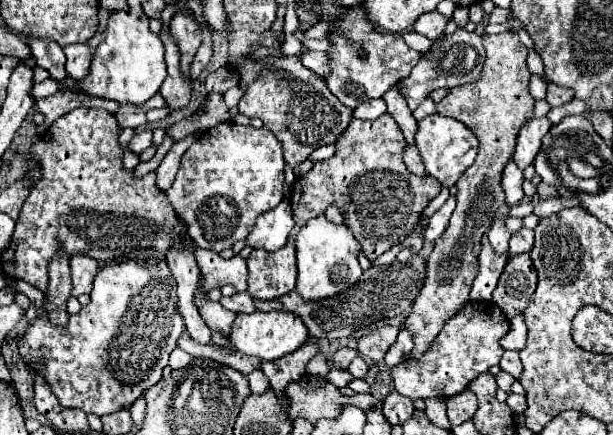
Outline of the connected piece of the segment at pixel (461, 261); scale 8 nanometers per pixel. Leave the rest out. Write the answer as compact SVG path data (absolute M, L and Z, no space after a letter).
M504 30L500 34L486 34L482 38L486 48L484 74L478 82L452 88L438 104L440 116L452 116L464 122L480 140L476 162L464 170L458 178L456 188L456 210L452 212L450 224L444 234L436 240L432 254L428 256L428 274L422 292L418 294L412 312L408 314L404 328L414 336L414 348L410 360L420 360L428 352L430 344L452 316L470 300L470 288L478 274L478 258L472 254L472 246L480 242L480 236L488 230L496 210L504 204L504 190L500 186L500 174L506 162L514 154L516 136L524 122L532 118L534 98L528 92L530 72L526 68L528 48L520 42L518 32Z

